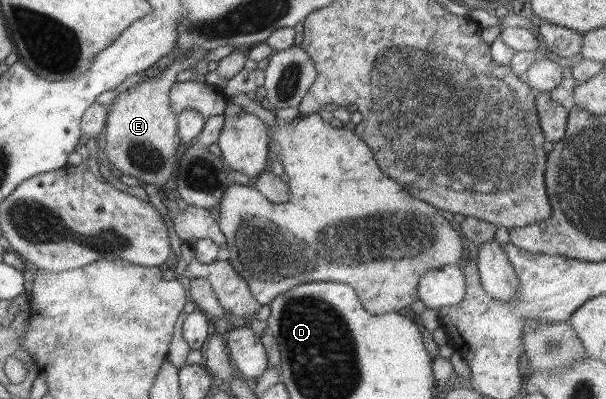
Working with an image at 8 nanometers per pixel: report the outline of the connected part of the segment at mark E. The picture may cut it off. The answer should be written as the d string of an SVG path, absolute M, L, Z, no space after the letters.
M193 49L184 52L189 58L175 58L164 67L162 74L143 81L134 88L128 87L116 95L108 105L105 119L104 149L101 156L116 170L134 176L139 182L156 187L167 182L176 169L174 154L178 149L177 115L172 113L169 103L169 88L175 82L176 74L185 68L192 68L205 58L208 51Z

